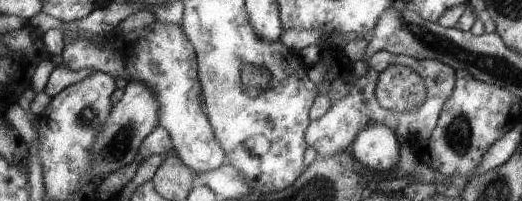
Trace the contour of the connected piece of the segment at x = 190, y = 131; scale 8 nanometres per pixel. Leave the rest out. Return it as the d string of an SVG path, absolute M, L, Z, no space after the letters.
M155 20L146 29L136 29L127 34L118 29L104 37L110 41L111 47L100 48L84 38L74 43L64 39L61 64L70 71L94 67L114 78L119 76L128 81L142 80L155 90L155 96L162 106L159 125L171 134L176 154L185 165L196 174L222 166L224 149L206 115L197 76L197 57L182 26Z

